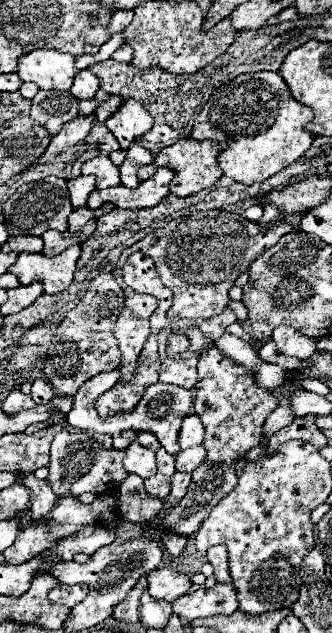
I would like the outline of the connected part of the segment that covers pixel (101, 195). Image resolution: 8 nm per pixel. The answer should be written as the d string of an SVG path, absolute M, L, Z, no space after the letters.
M158 169L154 177L148 181L142 181L136 189L128 189L124 185L108 187L108 189L96 189L90 193L88 207L98 209L102 203L110 201L120 209L144 209L144 207L154 207L158 205L170 191L168 185L174 179L172 169Z

